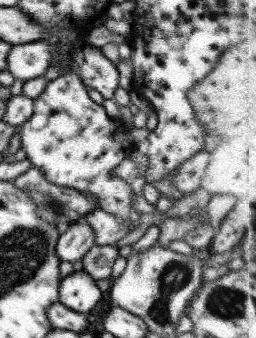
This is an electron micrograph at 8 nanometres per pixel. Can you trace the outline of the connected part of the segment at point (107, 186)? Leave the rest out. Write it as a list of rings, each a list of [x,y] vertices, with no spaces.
[[[64,73],[47,81],[44,90],[32,102],[32,115],[20,126],[21,130],[18,132],[19,149],[24,151],[25,158],[32,167],[35,167],[47,182],[98,195],[101,202],[97,203],[96,208],[124,219],[129,224],[129,231],[135,228],[140,214],[130,205],[133,195],[130,185],[112,176],[112,170],[116,170],[121,159],[128,157],[135,148],[132,142],[128,142],[128,134],[125,134],[125,125],[121,120],[109,118],[101,105],[92,102],[86,95],[85,86],[74,73]]]

